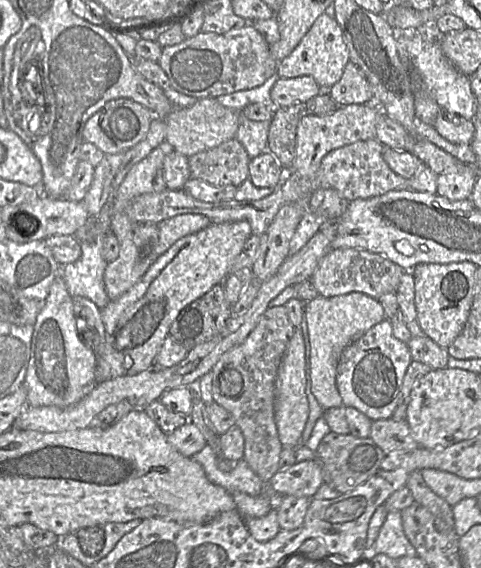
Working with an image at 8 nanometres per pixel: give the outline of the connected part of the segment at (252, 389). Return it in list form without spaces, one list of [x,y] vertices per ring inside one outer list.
[[[284,305],[269,307],[245,340],[212,367],[213,402],[227,410],[244,437],[244,460],[264,482],[279,471],[283,446],[274,415],[275,381],[284,352],[295,331]]]

